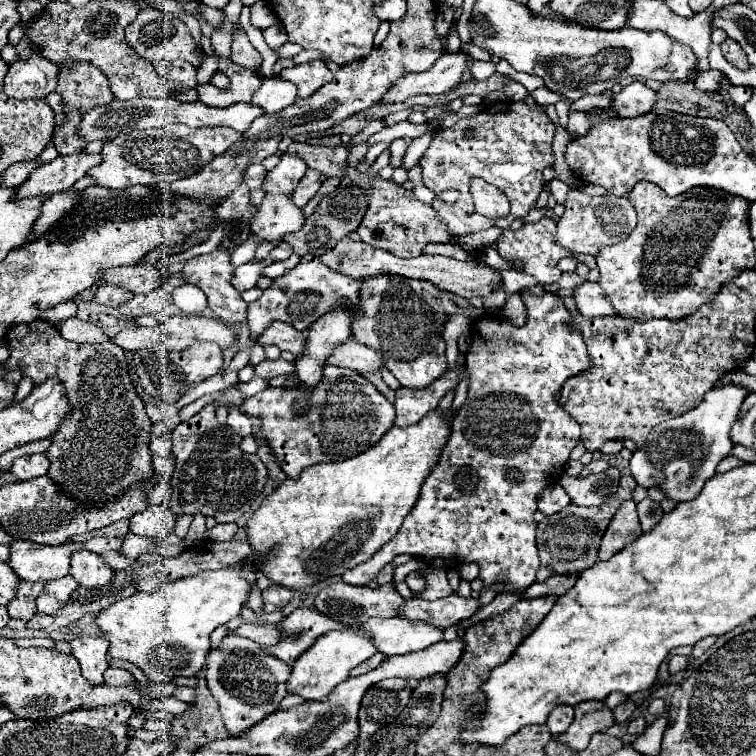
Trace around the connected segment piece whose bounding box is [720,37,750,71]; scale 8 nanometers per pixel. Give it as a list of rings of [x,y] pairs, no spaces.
[[[730,37],[720,45],[722,47],[722,53],[724,53],[724,57],[734,65],[734,67],[738,67],[738,69],[742,69],[742,71],[746,71],[746,69],[750,69],[750,65],[748,65],[748,59],[746,59],[746,53],[740,49],[740,45],[736,43],[736,41],[732,41]]]

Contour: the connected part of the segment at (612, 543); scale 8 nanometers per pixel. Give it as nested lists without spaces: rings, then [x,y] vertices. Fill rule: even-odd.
[[[626,501],[616,511],[616,517],[612,517],[612,521],[610,521],[610,525],[608,525],[608,529],[602,537],[598,557],[600,559],[610,559],[614,553],[618,553],[626,545],[634,543],[640,535],[642,535],[642,529],[640,529],[638,513],[636,513],[636,503]]]

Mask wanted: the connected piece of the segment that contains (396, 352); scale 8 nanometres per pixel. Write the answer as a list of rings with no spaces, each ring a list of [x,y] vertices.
[[[388,273],[366,275],[362,279],[362,289],[360,289],[360,313],[356,313],[352,321],[352,335],[362,345],[368,345],[380,353],[384,365],[392,371],[392,375],[400,381],[400,385],[422,389],[424,385],[430,385],[436,377],[440,377],[448,365],[446,341],[442,339],[442,331],[448,319],[456,313],[456,309],[458,305],[454,303],[454,293],[436,287],[432,281],[410,279]]]

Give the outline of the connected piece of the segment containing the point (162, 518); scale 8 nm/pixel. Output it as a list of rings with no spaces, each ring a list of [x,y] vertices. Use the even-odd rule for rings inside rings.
[[[164,505],[148,507],[142,513],[130,517],[130,531],[144,537],[158,537],[172,533],[174,527],[176,527],[176,515]]]

